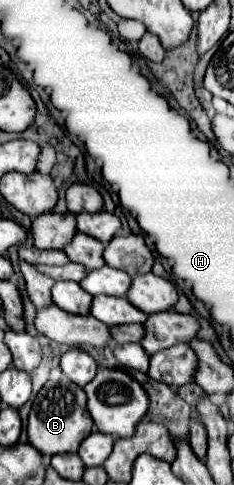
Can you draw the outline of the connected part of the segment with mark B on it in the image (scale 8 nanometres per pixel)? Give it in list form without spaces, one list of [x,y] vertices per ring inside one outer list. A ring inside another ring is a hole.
[[[63,378],[59,382],[49,380],[39,390],[29,414],[27,434],[31,446],[35,446],[41,454],[53,456],[63,452],[77,452],[79,444],[87,438],[87,434],[91,434],[91,430],[93,430],[93,420],[87,412],[87,396],[81,386]]]

